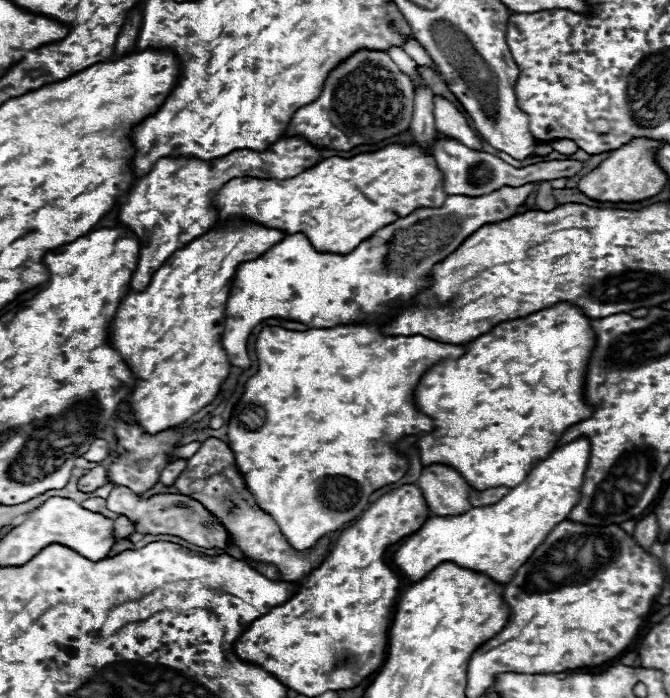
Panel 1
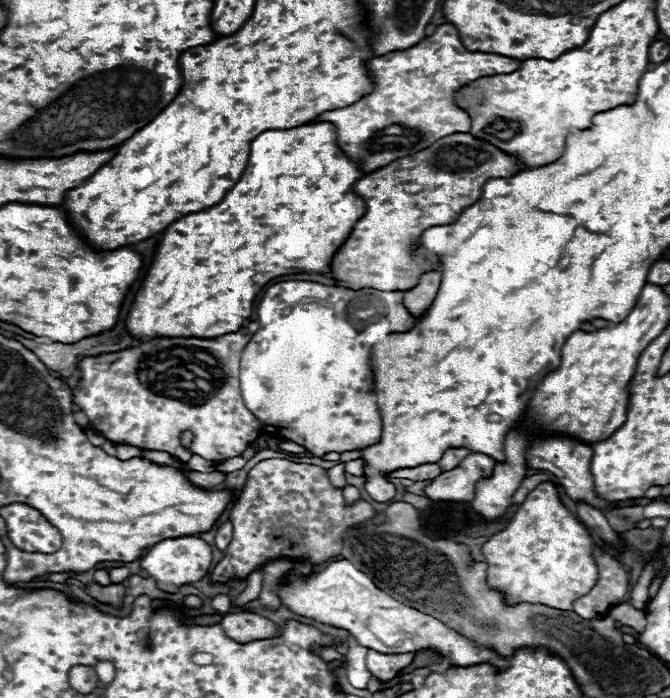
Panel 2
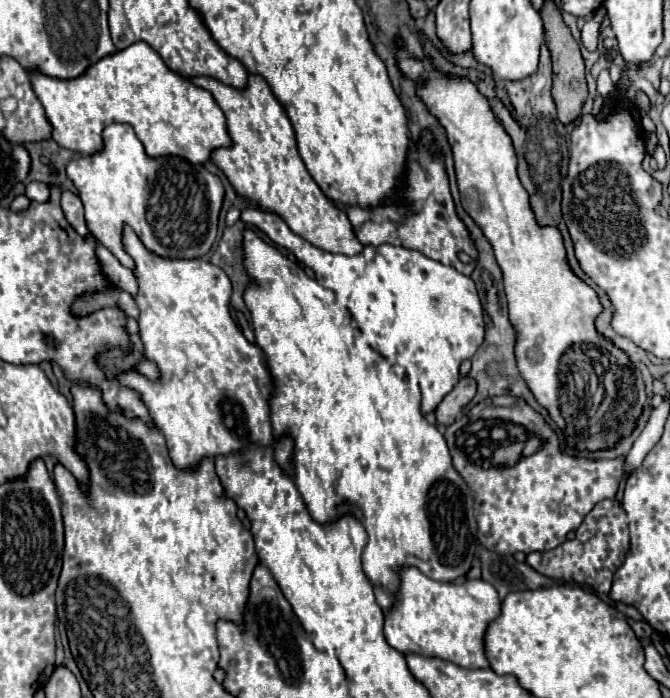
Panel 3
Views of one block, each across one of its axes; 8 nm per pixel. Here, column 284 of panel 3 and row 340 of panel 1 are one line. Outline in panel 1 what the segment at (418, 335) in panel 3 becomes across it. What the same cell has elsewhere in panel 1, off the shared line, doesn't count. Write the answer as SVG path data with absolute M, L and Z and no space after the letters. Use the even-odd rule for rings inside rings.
M532 184L524 186L502 186L502 188L474 196L468 200L468 208L460 208L460 196L452 194L444 200L440 208L420 208L396 222L376 230L370 238L360 242L350 254L330 254L318 252L304 234L290 234L272 250L262 254L252 262L244 262L238 266L234 276L234 286L226 306L226 326L222 344L228 352L228 358L238 368L250 368L250 356L246 354L246 340L250 338L252 330L266 318L284 318L302 322L308 328L332 328L336 324L350 324L362 320L376 320L384 312L380 312L390 302L408 302L418 292L426 290L432 284L432 268L448 254L452 254L470 234L474 234L484 224L494 224L516 216L518 208L526 202L528 194L532 192Z

